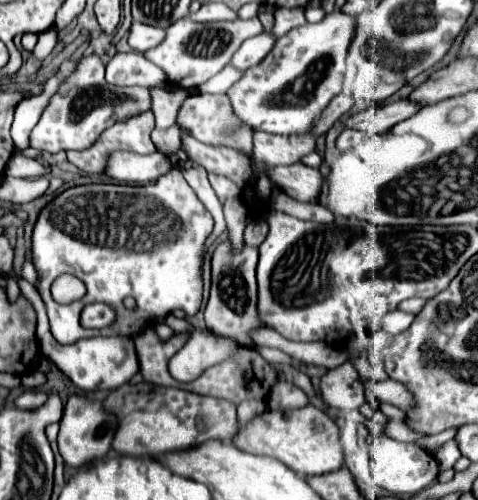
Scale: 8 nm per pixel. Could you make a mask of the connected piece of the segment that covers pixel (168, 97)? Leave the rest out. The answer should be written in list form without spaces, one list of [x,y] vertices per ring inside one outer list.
[[[166,89],[152,91],[152,113],[156,119],[156,129],[168,129],[176,125],[178,109],[190,93],[168,93]]]

